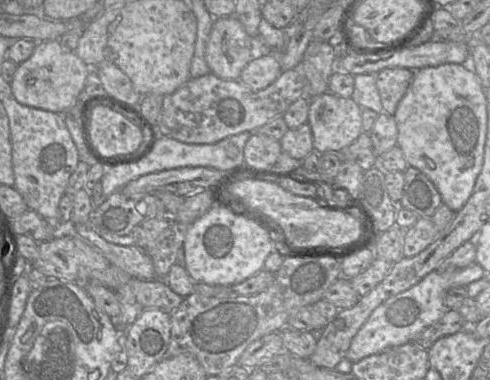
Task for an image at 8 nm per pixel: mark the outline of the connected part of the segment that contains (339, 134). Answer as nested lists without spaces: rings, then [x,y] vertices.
[[[329,91],[310,101],[308,124],[313,135],[314,151],[319,154],[338,153],[351,145],[363,132],[362,107],[352,98],[343,98]]]

